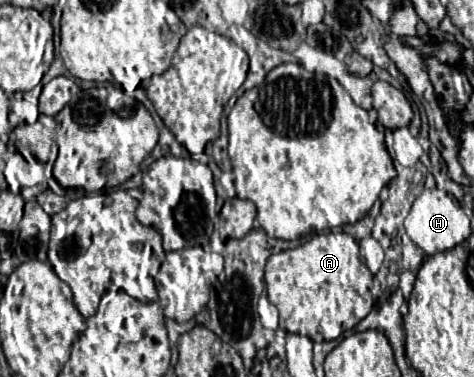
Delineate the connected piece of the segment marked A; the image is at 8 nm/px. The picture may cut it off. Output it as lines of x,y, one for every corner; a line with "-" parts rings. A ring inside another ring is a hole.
330,232
330,234
316,234
306,244
282,250
278,254
272,254
266,260
266,292
268,300
278,308
280,312
280,328
294,332
294,334
306,334
314,342
330,341
340,338
344,332
352,330
374,306
374,298
370,294
372,288
372,274
366,268
366,264
360,260
358,244
356,240
346,232

